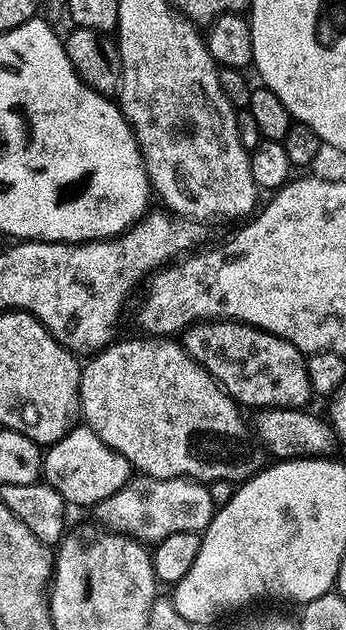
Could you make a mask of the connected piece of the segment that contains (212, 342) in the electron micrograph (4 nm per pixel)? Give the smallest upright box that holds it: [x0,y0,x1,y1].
[181,320,313,410]

